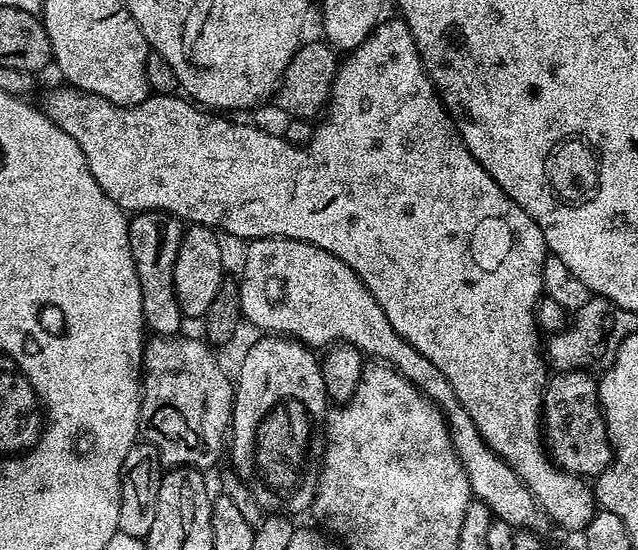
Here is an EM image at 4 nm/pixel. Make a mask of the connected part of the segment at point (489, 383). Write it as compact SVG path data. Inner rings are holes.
M400 18L388 20L382 19L374 28L373 32L362 42L357 48L350 51L337 65L337 73L333 79L331 86L331 94L329 95L329 103L327 111L324 113L323 119L313 129L313 136L305 144L290 144L284 135L273 132L264 132L261 128L256 128L253 124L240 124L239 121L233 120L237 118L226 118L221 114L214 114L209 110L202 110L192 99L186 98L181 94L150 94L146 100L139 102L134 108L124 108L118 104L107 102L107 98L99 98L99 94L91 94L84 92L72 86L60 86L61 88L53 88L45 96L45 108L43 104L44 119L55 122L55 126L59 126L63 130L67 130L67 134L71 134L71 138L75 138L75 142L79 146L82 156L87 158L87 166L91 170L91 174L95 178L95 182L99 182L99 186L103 190L103 194L107 194L107 198L111 198L111 202L115 202L119 207L124 208L126 213L136 214L139 212L167 212L170 216L176 216L182 222L188 222L190 225L202 224L204 228L212 228L227 232L229 235L237 235L246 242L250 240L262 240L268 236L285 236L288 240L302 240L308 244L319 246L323 250L327 250L331 254L335 254L335 258L339 258L347 266L351 266L351 270L355 270L355 274L363 282L363 286L367 286L367 290L371 290L371 294L375 298L375 302L379 302L379 306L383 306L383 314L387 314L387 322L391 322L391 326L395 326L395 330L402 338L410 344L415 350L419 350L419 354L423 354L423 358L427 358L427 362L431 362L431 366L435 366L443 374L443 378L447 378L451 382L451 390L455 390L455 398L459 398L459 402L463 406L463 410L467 410L467 414L471 414L471 422L475 422L475 426L479 430L481 437L487 442L487 446L495 453L500 460L507 462L507 466L511 466L511 470L515 470L515 474L527 486L527 490L531 490L531 494L537 499L537 506L541 509L546 517L549 516L561 528L577 528L583 530L591 522L595 511L595 492L592 487L589 488L584 479L579 476L573 476L569 472L564 472L562 468L558 468L553 463L543 439L543 389L547 383L547 360L543 352L543 336L539 331L537 324L537 301L543 295L545 280L545 256L547 260L547 249L545 247L545 239L539 230L539 226L528 214L519 207L510 196L495 182L495 178L491 178L491 174L487 174L487 170L483 170L481 163L470 154L467 146L463 142L463 138L457 133L457 127L453 124L448 110L441 103L441 97L438 96L436 88L433 87L433 80L425 70L425 64L421 61L421 54L417 50L417 43L411 34L411 30Z

